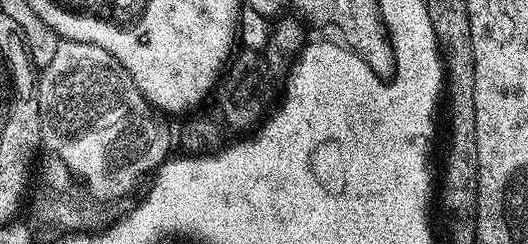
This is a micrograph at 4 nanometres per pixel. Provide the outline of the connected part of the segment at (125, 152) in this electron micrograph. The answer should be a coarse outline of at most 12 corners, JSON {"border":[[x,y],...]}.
{"border":[[97,44],[38,75],[42,145],[96,195],[168,161],[173,130]]}

